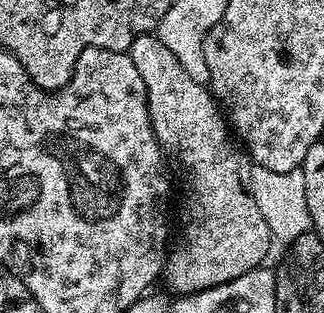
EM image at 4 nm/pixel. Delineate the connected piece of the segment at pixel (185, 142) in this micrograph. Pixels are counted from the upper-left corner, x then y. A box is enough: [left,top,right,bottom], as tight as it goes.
[128,33,271,295]

